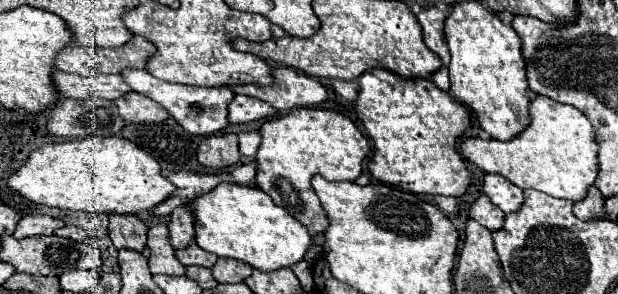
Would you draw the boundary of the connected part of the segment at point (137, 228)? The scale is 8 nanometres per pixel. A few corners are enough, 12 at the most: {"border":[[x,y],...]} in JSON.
{"border":[[110,215],[116,249],[142,251],[148,227],[134,215]]}

